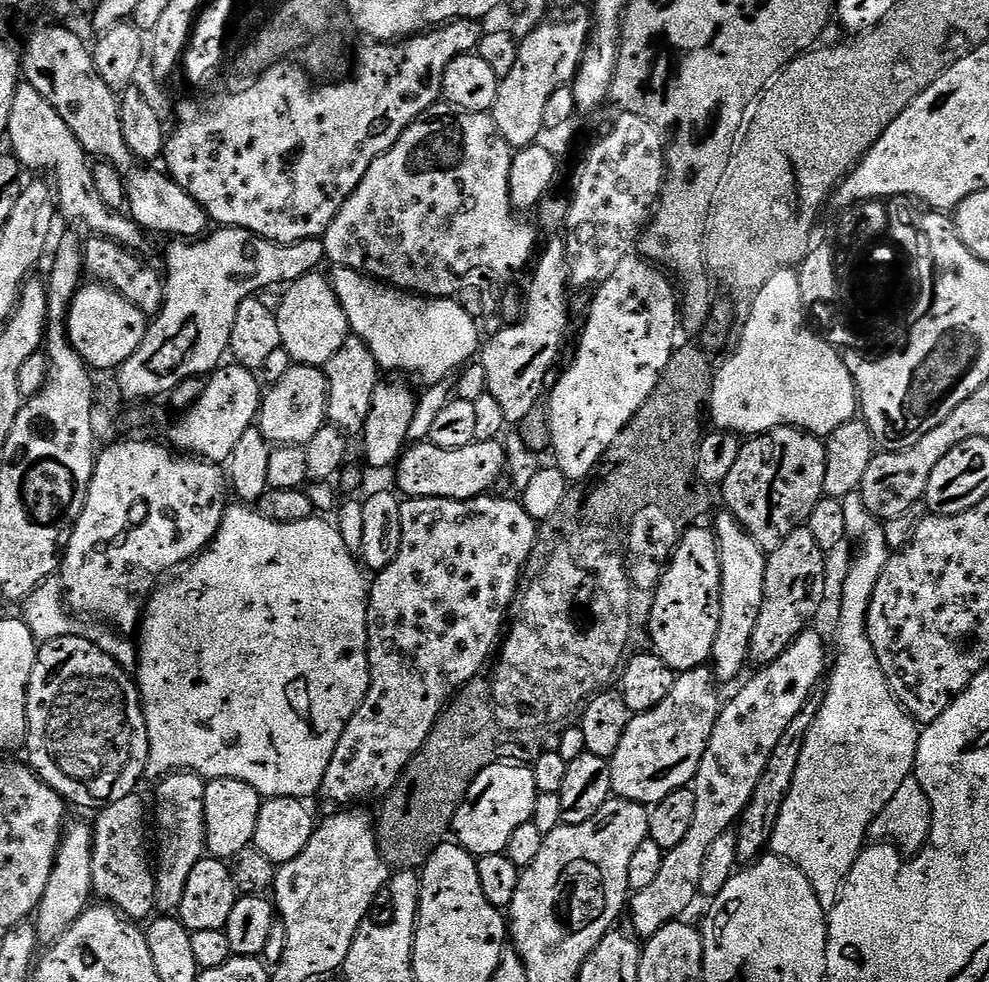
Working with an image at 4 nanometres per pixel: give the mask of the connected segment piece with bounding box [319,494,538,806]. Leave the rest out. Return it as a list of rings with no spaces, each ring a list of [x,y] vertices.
[[[485,494],[483,496],[475,496],[469,500],[455,500],[454,498],[422,498],[421,496],[413,496],[405,499],[400,505],[400,513],[402,514],[402,546],[398,546],[398,558],[394,558],[394,562],[390,562],[390,566],[386,566],[383,570],[375,573],[374,579],[370,584],[370,591],[368,594],[368,669],[370,670],[370,686],[368,692],[362,698],[362,702],[358,706],[358,710],[348,720],[348,725],[342,730],[342,738],[338,738],[338,746],[334,750],[334,754],[330,758],[330,766],[326,766],[326,774],[324,781],[320,784],[319,795],[325,796],[328,800],[333,800],[334,803],[340,804],[336,806],[348,806],[353,802],[364,802],[367,796],[379,797],[381,794],[387,794],[391,788],[398,782],[398,778],[402,774],[402,770],[410,762],[410,758],[414,758],[414,754],[418,754],[418,750],[422,750],[422,742],[426,742],[426,738],[430,734],[430,730],[434,726],[434,722],[440,717],[444,710],[445,704],[456,695],[458,689],[467,684],[468,681],[473,680],[477,674],[489,663],[488,655],[493,655],[494,649],[497,647],[498,641],[502,636],[502,629],[506,624],[506,617],[509,615],[512,607],[512,599],[516,597],[516,587],[520,584],[520,574],[524,570],[524,564],[528,560],[530,550],[536,541],[536,534],[538,531],[537,521],[532,519],[531,514],[524,508],[523,503],[519,499],[503,500],[497,494]]]

